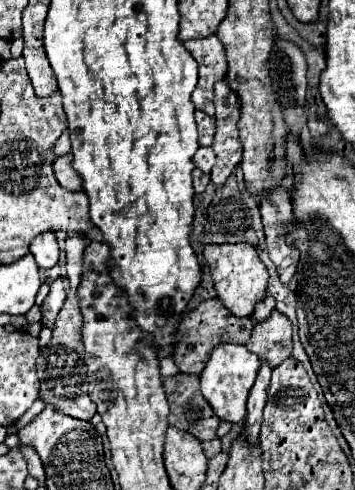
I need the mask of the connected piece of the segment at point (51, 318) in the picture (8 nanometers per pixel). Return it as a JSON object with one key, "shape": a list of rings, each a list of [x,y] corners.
{"shape":[[[55,279],[55,281],[51,283],[51,291],[49,291],[47,299],[45,299],[43,305],[41,305],[41,313],[43,313],[41,323],[43,323],[45,327],[53,329],[53,325],[55,325],[55,317],[57,317],[57,313],[61,311],[65,299],[67,299],[65,281],[63,281],[63,279]]]}

